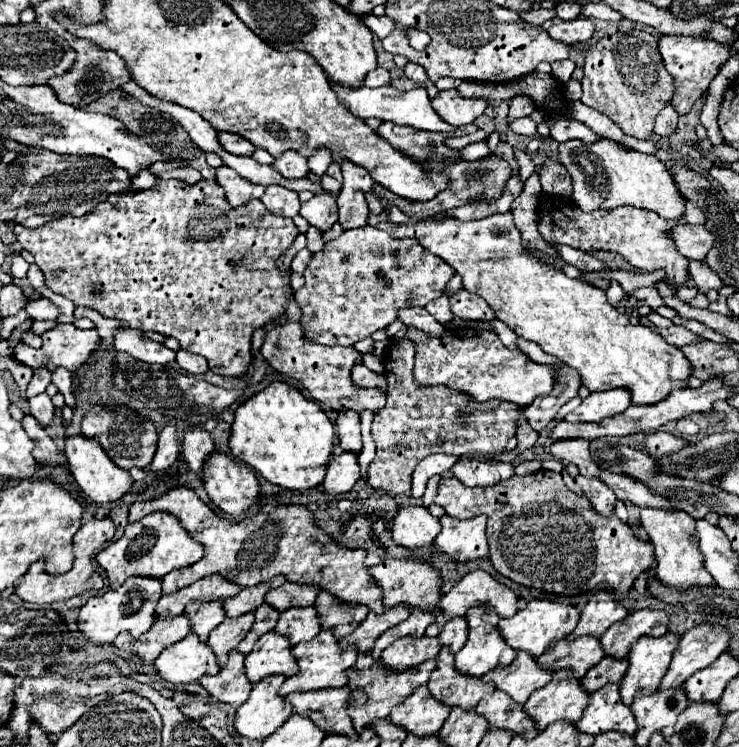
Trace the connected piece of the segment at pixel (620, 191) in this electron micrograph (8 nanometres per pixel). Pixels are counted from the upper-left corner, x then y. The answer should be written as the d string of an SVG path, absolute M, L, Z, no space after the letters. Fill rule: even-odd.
M571 139L567 143L559 143L559 161L565 165L573 179L571 199L583 211L633 205L639 209L651 209L665 219L683 215L685 201L671 181L665 163L655 155L627 149L611 139L597 139L595 143Z

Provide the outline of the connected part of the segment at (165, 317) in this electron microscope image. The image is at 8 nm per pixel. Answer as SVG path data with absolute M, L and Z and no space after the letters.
M179 179L159 181L145 191L111 195L83 217L67 215L37 229L15 223L13 233L35 257L53 293L91 307L103 317L119 319L127 327L175 337L185 351L203 355L209 369L219 375L239 377L247 371L253 331L284 313L293 299L291 269L277 269L277 259L299 235L293 219L271 215L259 199L231 207L217 181L201 179L195 185Z

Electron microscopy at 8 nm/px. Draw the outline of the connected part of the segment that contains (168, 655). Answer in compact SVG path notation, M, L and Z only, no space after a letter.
M189 633L185 639L173 643L155 659L155 669L165 681L179 685L197 681L207 673L215 675L221 667L211 647L195 639L195 633Z

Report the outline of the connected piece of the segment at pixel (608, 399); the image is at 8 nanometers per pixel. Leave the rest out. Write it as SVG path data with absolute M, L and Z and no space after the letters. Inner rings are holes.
M615 389L615 391L601 391L591 393L583 403L565 415L565 421L577 423L577 421L601 421L605 417L613 417L617 413L623 413L631 405L631 391L627 389Z

